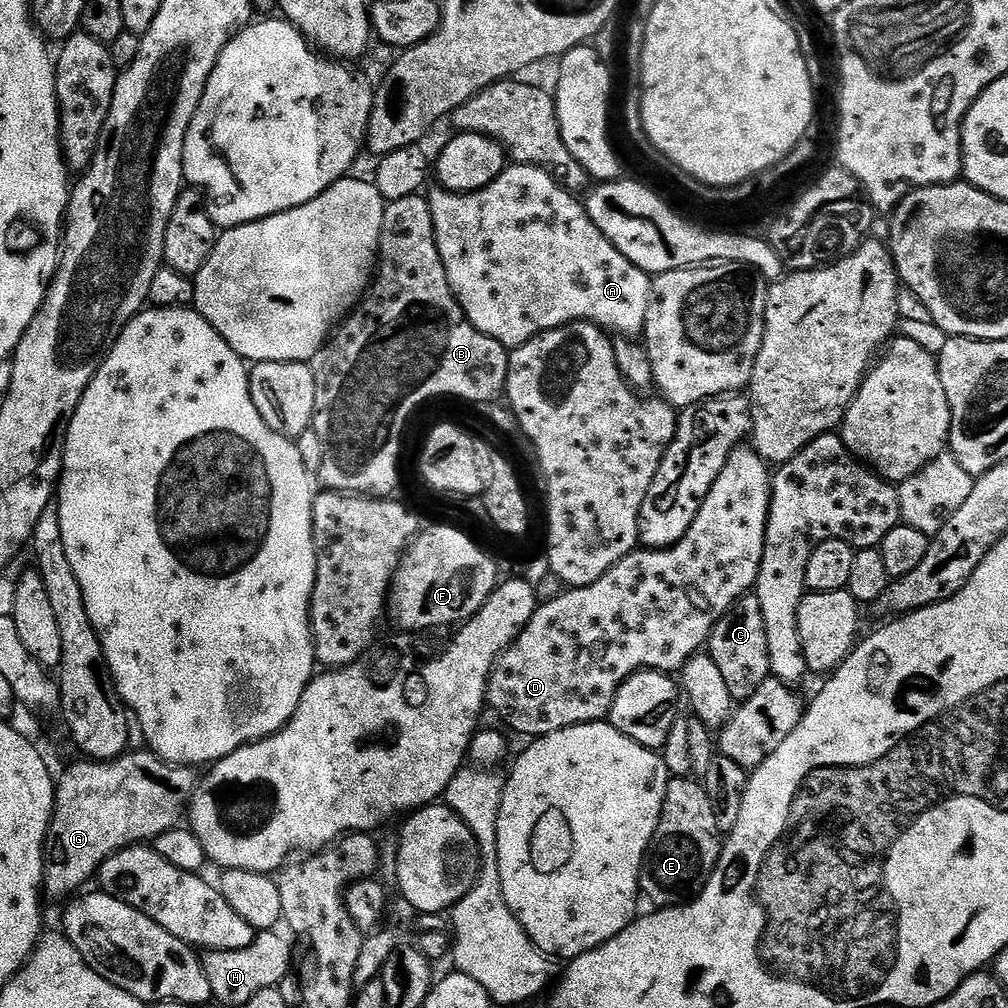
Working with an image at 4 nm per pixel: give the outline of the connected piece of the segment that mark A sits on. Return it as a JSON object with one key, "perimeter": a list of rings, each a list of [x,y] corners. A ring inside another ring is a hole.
{"perimeter":[[[513,163],[506,167],[504,172],[494,178],[485,188],[476,192],[448,192],[439,186],[433,188],[432,193],[427,193],[426,199],[434,222],[438,254],[442,258],[442,266],[446,270],[450,290],[454,290],[454,298],[462,306],[466,318],[482,334],[494,338],[501,346],[511,350],[530,342],[535,336],[541,336],[552,328],[560,328],[563,324],[575,324],[577,322],[597,324],[599,328],[603,328],[609,334],[617,332],[615,335],[620,338],[636,338],[643,333],[646,310],[650,306],[650,294],[652,293],[652,280],[649,273],[642,271],[638,266],[634,266],[634,262],[627,260],[604,237],[602,230],[598,230],[598,226],[594,226],[594,222],[588,217],[587,207],[581,201],[579,204],[572,197],[575,195],[567,187],[561,186],[557,177],[549,169],[538,168],[535,164]]]}

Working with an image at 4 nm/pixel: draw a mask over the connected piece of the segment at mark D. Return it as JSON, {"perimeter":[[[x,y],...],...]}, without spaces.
{"perimeter":[[[751,446],[734,449],[726,466],[722,466],[722,474],[718,474],[714,486],[710,486],[710,494],[706,494],[690,530],[686,530],[686,534],[680,541],[671,548],[631,552],[626,558],[622,558],[622,562],[618,562],[606,574],[602,574],[602,578],[598,578],[598,582],[594,582],[588,588],[568,588],[545,599],[537,607],[536,613],[532,615],[528,625],[520,631],[518,639],[500,655],[500,659],[492,667],[492,676],[488,680],[487,707],[491,711],[493,708],[514,731],[521,732],[522,735],[528,736],[527,738],[535,738],[554,734],[558,730],[569,728],[575,724],[595,724],[603,721],[609,710],[612,709],[616,692],[622,686],[622,682],[626,682],[626,678],[630,678],[635,672],[679,673],[686,666],[688,659],[707,645],[718,618],[722,618],[722,614],[726,614],[726,610],[730,610],[730,606],[737,604],[742,597],[749,595],[755,589],[758,570],[762,566],[764,557],[764,539],[766,538],[771,501],[772,476],[769,465],[764,463],[764,459]]]}

